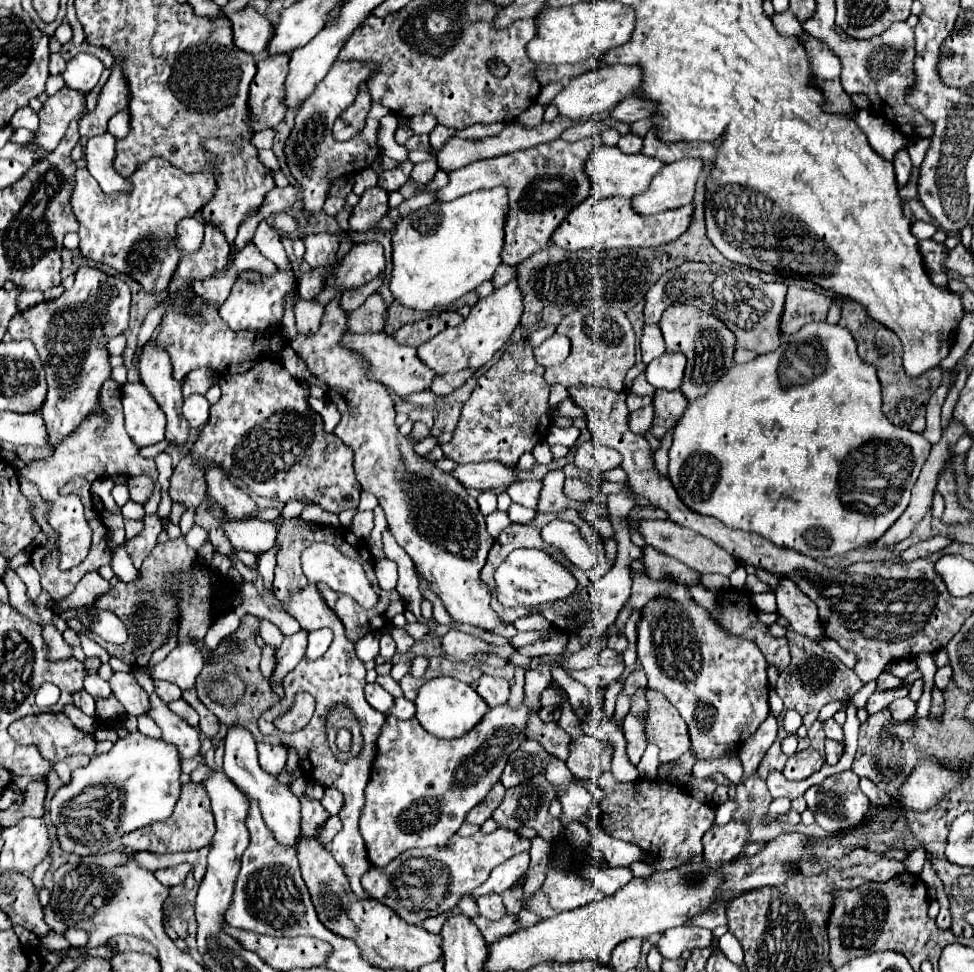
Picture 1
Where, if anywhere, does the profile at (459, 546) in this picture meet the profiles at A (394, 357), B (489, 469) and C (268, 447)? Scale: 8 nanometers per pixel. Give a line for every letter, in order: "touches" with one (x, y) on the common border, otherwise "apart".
A: touches (363, 362)
B: touches (458, 482)
C: touches (352, 458)

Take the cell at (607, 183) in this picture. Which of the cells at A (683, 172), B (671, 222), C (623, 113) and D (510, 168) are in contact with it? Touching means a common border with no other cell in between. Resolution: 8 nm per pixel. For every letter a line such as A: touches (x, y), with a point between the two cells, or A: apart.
A: touches (649, 183)
B: touches (609, 196)
C: apart
D: touches (584, 170)

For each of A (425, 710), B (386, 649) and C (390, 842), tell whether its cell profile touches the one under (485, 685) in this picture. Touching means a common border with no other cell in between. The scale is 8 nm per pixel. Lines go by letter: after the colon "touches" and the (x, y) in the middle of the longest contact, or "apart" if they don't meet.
A: touches (480, 696)
B: apart
C: touches (498, 706)

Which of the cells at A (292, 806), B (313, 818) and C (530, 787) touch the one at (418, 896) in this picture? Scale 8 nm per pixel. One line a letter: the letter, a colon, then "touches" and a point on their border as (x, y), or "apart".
A: apart
B: apart
C: touches (507, 829)

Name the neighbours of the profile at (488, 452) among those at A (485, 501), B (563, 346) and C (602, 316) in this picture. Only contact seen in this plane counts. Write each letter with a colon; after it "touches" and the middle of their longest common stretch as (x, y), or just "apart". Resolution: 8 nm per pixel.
A: apart
B: touches (536, 360)
C: touches (544, 377)

